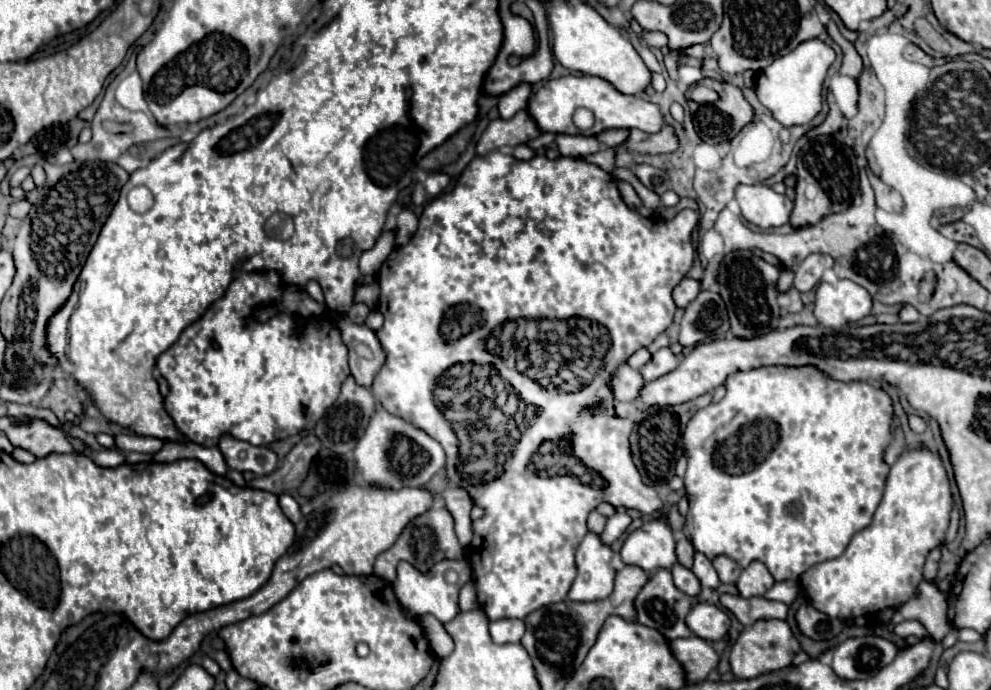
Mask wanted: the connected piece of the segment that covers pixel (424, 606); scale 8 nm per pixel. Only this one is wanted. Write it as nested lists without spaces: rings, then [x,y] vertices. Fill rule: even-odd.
[[[442,560],[438,564],[434,564],[428,572],[418,572],[412,564],[408,562],[400,562],[398,564],[398,576],[396,580],[392,582],[394,586],[394,592],[400,600],[400,604],[404,606],[404,610],[410,614],[410,616],[424,616],[424,614],[432,614],[436,616],[440,622],[450,622],[460,610],[458,610],[458,592],[460,588],[472,580],[472,570],[470,570],[470,564],[464,560]],[[446,568],[454,568],[458,570],[458,584],[448,584],[444,580],[444,570]]]

